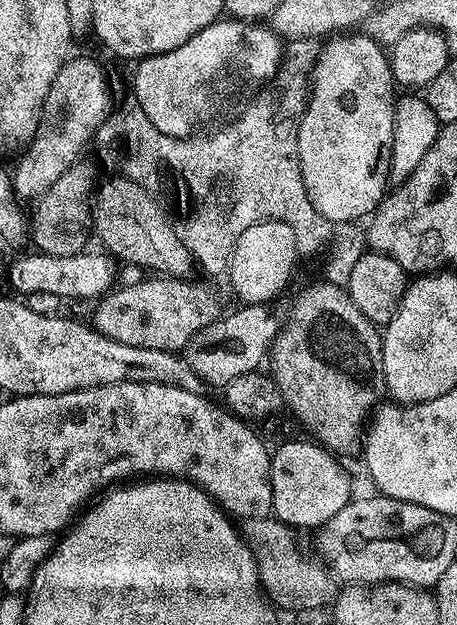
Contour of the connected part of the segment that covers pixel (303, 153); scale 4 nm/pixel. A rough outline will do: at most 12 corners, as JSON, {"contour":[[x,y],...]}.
{"contour":[[383,45],[318,53],[298,131],[335,226],[388,191],[396,85]]}

